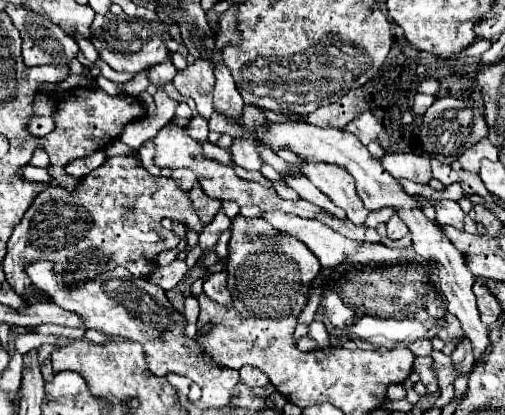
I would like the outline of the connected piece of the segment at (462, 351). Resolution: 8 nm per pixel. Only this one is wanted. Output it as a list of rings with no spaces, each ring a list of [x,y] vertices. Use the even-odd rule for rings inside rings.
[[[464,339],[462,345],[458,345],[452,351],[452,361],[454,361],[454,369],[458,369],[458,375],[468,375],[470,369],[474,367],[474,357],[472,357],[472,349],[470,349],[470,341]]]

